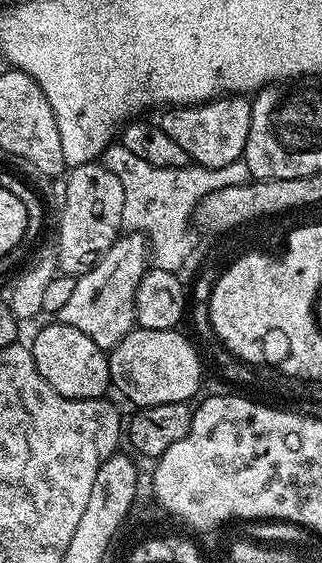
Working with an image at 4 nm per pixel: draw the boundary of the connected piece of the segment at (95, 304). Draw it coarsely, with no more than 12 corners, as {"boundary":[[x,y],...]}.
{"boundary":[[123,233],[58,322],[110,352],[136,326],[149,244]]}

